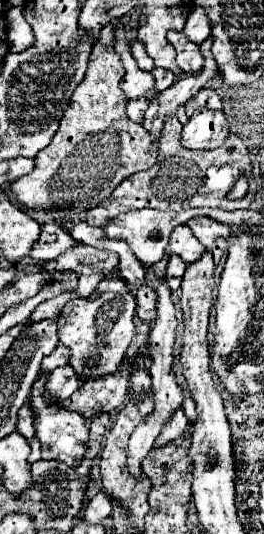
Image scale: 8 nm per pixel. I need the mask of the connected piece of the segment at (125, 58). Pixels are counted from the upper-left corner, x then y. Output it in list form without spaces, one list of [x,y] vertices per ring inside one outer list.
[[[119,25],[117,27],[117,45],[115,45],[117,53],[121,55],[121,61],[125,65],[125,77],[121,81],[121,89],[129,99],[137,99],[137,97],[149,97],[153,99],[157,95],[157,91],[153,89],[153,75],[145,73],[137,67],[137,61],[133,59],[127,39],[125,39],[125,29]]]

